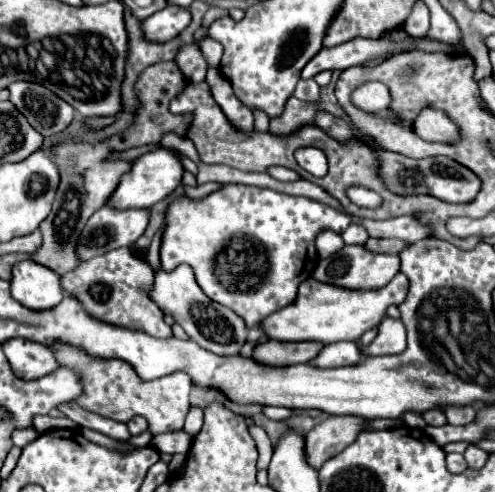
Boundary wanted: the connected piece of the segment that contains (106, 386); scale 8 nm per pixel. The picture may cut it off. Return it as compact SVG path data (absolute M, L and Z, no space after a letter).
M54 343L50 347L54 357L60 361L60 367L66 369L76 369L80 373L80 383L82 383L82 393L80 397L74 399L76 405L82 409L88 409L92 413L98 413L108 419L116 419L122 423L128 423L134 415L142 415L148 421L148 429L158 435L166 433L172 429L182 429L186 413L190 409L188 393L192 379L188 373L172 373L168 377L160 377L156 381L144 381L138 377L138 373L128 365L126 361L120 359L100 359L92 357L90 353L84 353L80 347L72 347L66 343Z

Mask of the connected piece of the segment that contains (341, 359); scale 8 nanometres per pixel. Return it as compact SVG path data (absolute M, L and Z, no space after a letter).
M340 341L326 345L318 357L314 357L308 365L316 365L320 369L332 369L332 367L346 367L346 365L356 365L360 361L360 349L356 343Z

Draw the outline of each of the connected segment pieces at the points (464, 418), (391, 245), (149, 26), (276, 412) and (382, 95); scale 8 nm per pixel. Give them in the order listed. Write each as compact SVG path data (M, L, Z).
M448 405L448 409L442 409L442 411L448 417L450 425L468 425L470 421L474 421L474 415L476 415L476 409L472 405L464 409L454 409L452 405Z
M368 239L366 245L372 253L400 253L408 243L400 239Z
M168 5L142 21L142 33L144 39L150 43L166 43L180 35L188 27L188 23L190 23L188 9Z
M265 406L262 409L263 409L263 413L268 418L277 421L282 421L293 416L292 411L288 408Z
M380 81L376 83L364 83L352 93L352 103L366 109L366 111L376 111L376 109L386 109L390 105L390 93L388 87Z

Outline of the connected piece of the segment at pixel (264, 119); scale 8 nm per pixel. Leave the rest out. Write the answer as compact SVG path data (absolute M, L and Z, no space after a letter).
M254 109L252 112L254 115L254 129L260 132L269 131L269 117L259 109Z

